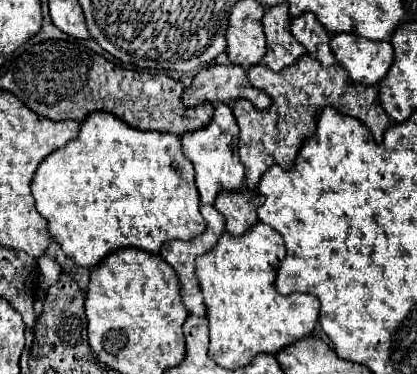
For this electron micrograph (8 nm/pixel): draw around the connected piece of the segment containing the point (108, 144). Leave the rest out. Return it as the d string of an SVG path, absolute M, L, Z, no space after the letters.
M91 113L81 123L77 141L45 157L31 183L37 211L49 221L49 233L65 255L81 267L97 267L107 255L123 247L159 253L165 241L189 241L205 231L199 213L195 171L181 151L181 137L159 131L139 131L109 113Z

